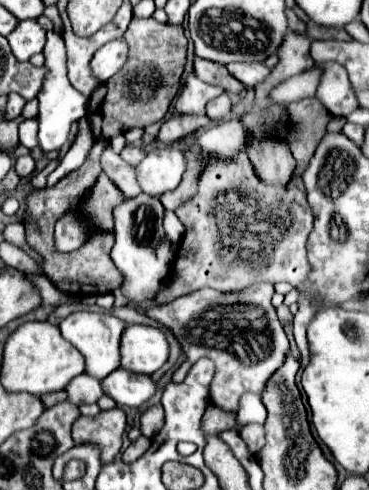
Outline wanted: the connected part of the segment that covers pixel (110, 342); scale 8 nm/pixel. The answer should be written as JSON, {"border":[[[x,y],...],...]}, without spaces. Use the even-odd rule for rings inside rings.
{"border":[[[73,312],[61,324],[59,330],[67,342],[71,342],[87,360],[85,372],[95,378],[107,378],[113,370],[119,368],[119,338],[123,338],[123,330],[127,322],[119,320],[113,314],[97,314],[97,312]]]}

